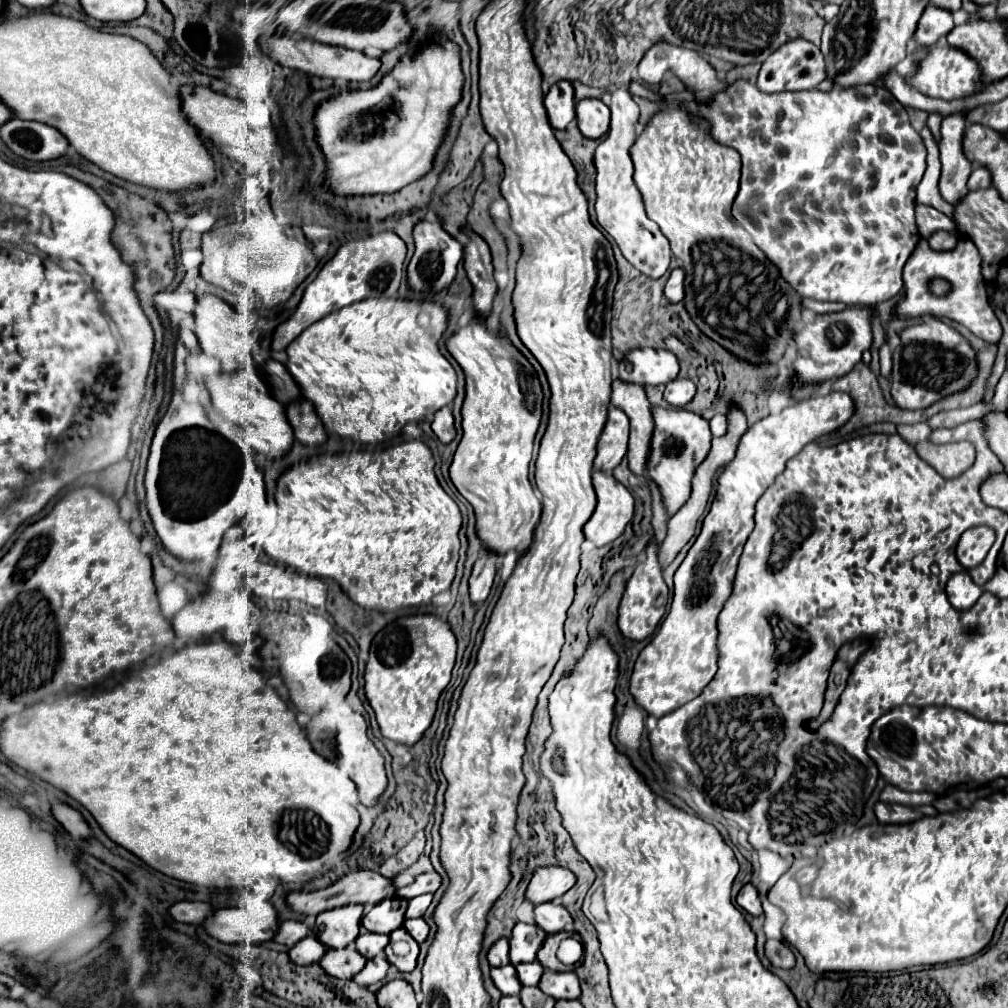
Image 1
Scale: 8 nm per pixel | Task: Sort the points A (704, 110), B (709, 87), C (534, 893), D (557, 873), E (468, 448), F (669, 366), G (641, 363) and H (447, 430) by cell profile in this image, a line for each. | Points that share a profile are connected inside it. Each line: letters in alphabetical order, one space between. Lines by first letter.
A
B
C D
E
F G
H

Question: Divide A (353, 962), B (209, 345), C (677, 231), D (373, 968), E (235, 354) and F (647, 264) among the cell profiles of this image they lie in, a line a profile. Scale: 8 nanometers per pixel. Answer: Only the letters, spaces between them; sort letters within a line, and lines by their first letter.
A
B E
C
D
F

